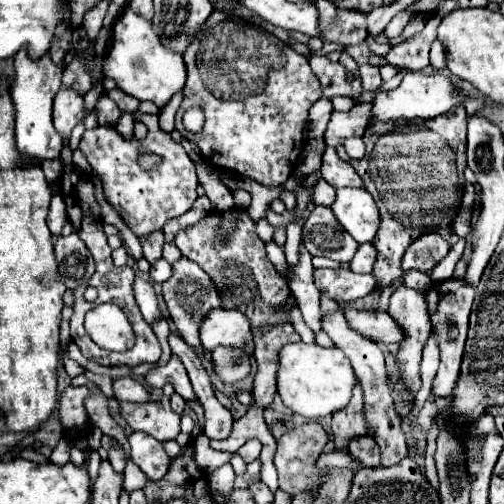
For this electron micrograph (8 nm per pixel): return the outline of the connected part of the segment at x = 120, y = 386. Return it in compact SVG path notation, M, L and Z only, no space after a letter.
M117 377L113 381L113 391L117 401L131 401L131 403L145 403L149 401L149 391L143 383L133 377Z

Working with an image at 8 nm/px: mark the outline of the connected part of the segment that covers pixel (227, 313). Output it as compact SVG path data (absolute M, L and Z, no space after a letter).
M213 309L205 315L199 327L199 339L205 351L211 351L215 345L241 347L243 341L251 339L251 325L241 315L241 311L233 309Z

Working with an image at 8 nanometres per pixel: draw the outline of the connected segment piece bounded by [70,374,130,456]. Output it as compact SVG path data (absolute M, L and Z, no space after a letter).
M80 374L71 380L73 386L87 386L91 391L90 397L85 401L87 413L92 422L100 428L103 434L113 437L122 446L126 455L130 456L130 447L124 430L114 421L109 414L108 398L100 388L89 381L84 374Z

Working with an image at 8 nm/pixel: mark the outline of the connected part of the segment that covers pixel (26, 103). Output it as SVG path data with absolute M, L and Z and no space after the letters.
M27 47L15 55L15 79L11 85L11 99L15 105L15 139L21 157L53 159L61 155L63 139L53 131L53 97L61 89L63 69L51 61L51 55L29 59Z

